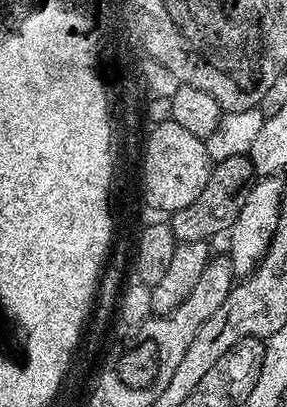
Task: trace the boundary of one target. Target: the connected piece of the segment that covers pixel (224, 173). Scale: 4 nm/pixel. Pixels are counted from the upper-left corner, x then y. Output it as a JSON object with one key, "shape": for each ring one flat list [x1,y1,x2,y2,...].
{"shape":[[248,155,231,156,216,161,207,176,207,184,203,184,203,192,199,192,199,196,195,196,195,200,191,200,187,208,172,211,168,219,177,241,209,242,216,234,226,233,238,218,254,176]]}

